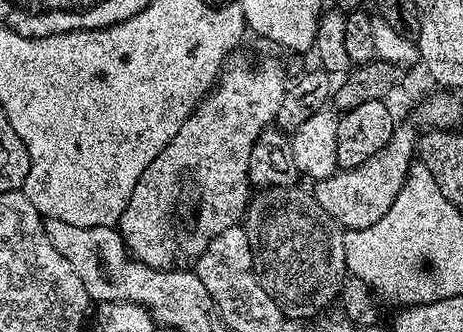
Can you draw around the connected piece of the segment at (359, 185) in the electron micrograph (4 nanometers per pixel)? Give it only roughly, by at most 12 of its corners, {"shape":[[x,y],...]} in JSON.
{"shape":[[403,123],[373,159],[316,181],[344,230],[373,227],[407,182],[417,133]]}

